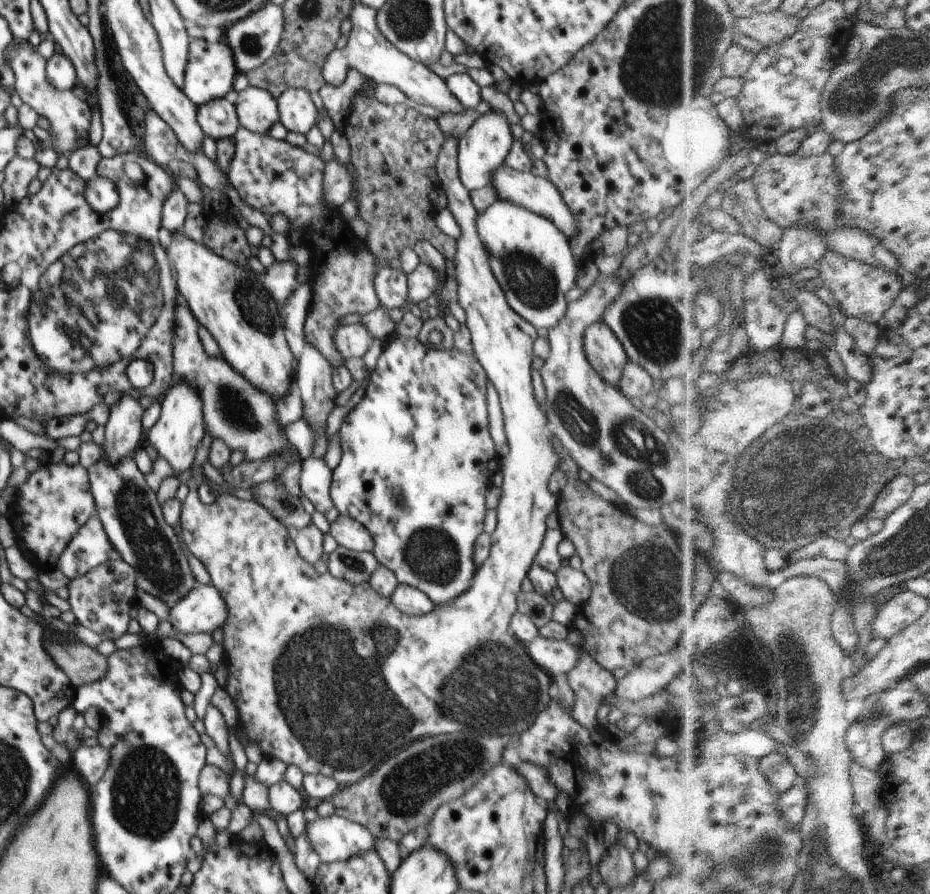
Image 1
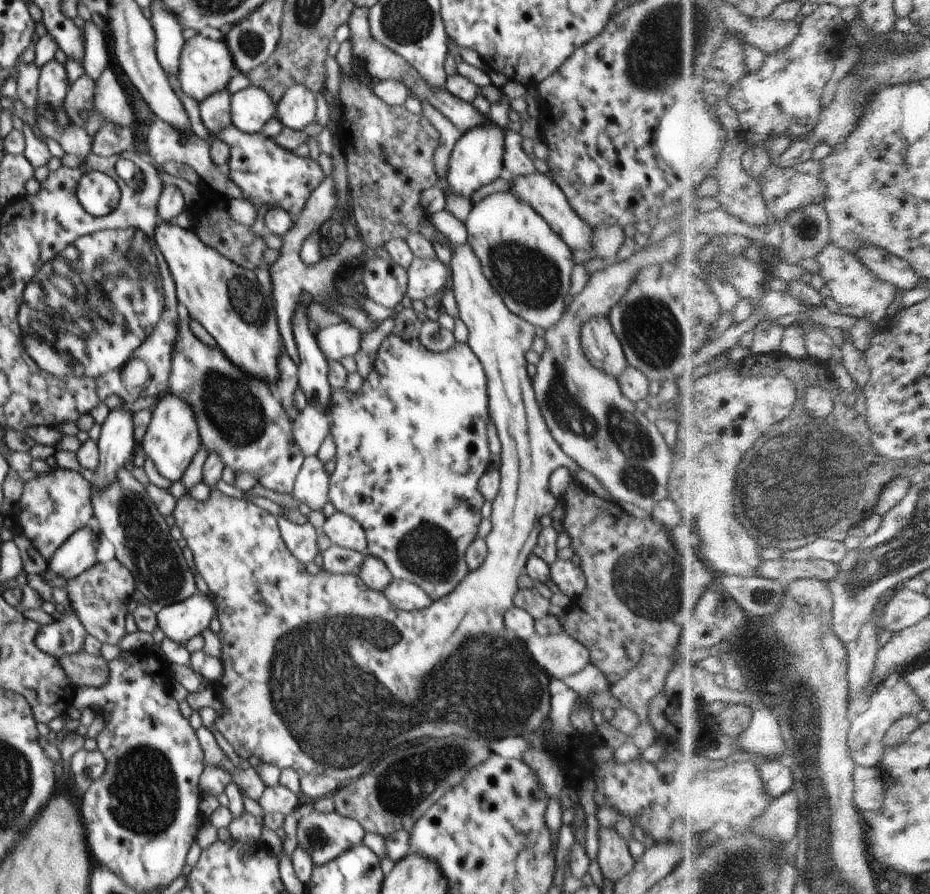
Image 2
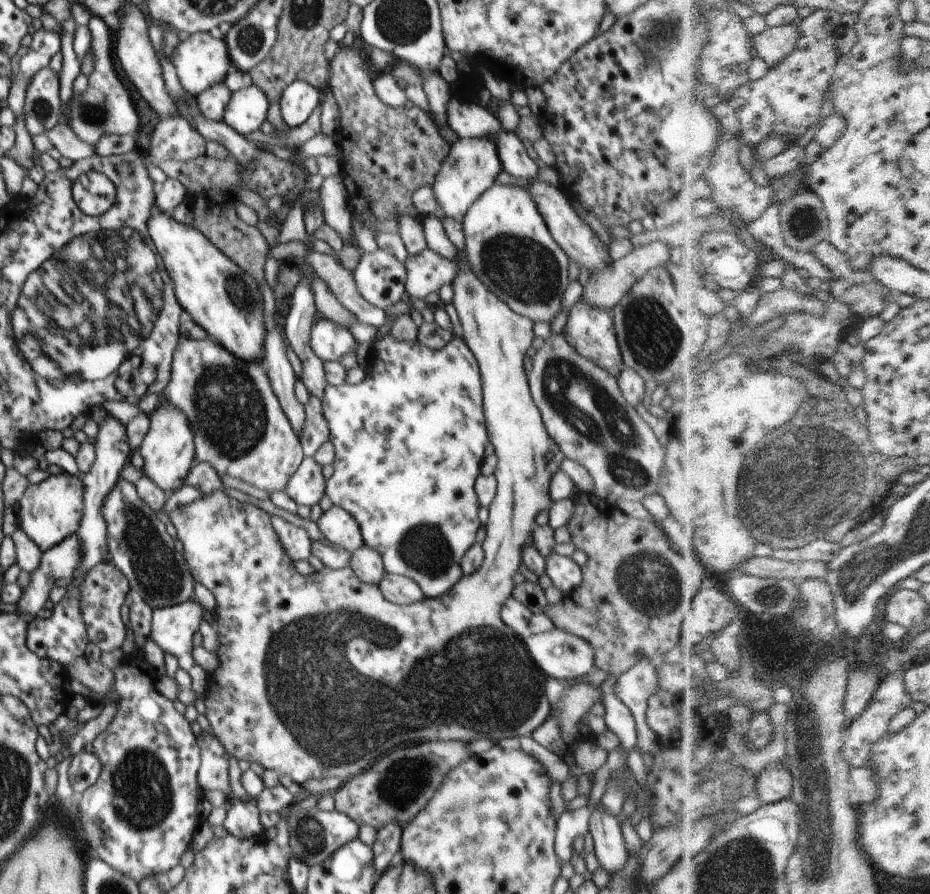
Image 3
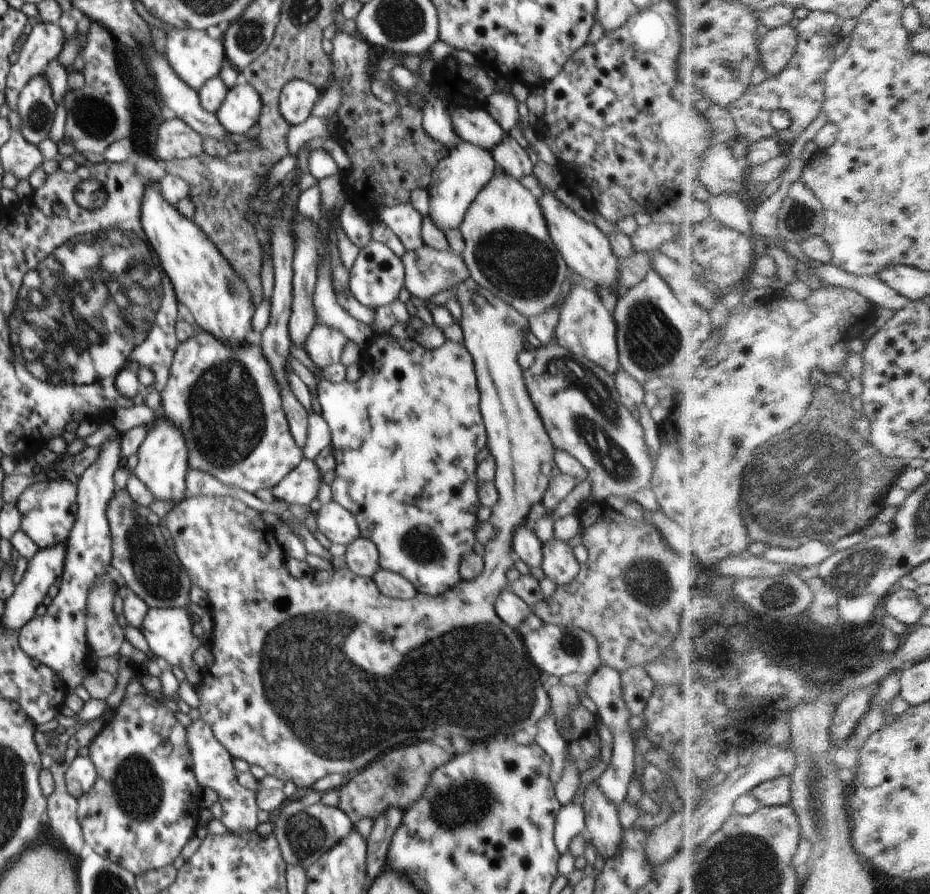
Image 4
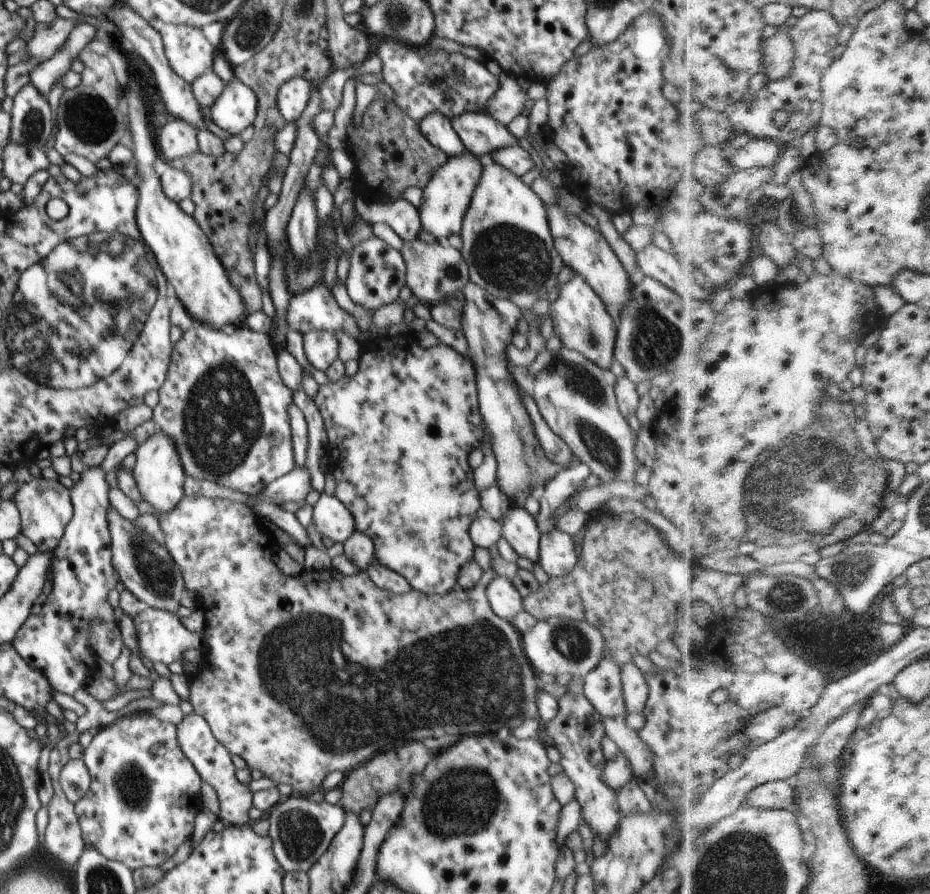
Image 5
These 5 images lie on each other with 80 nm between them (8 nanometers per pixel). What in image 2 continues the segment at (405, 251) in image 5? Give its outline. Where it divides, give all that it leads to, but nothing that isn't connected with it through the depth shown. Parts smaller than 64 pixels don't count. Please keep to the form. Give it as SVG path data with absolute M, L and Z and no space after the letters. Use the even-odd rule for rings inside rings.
M412 259L407 268L407 295L411 300L426 300L446 285L450 276L449 266L436 259Z

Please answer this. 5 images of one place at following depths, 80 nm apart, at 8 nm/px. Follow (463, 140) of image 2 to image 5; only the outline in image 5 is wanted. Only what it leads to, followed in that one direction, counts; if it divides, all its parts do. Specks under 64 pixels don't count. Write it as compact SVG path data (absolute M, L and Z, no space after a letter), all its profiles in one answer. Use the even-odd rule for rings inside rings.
M466 150L450 157L423 188L423 200L418 208L422 229L431 232L438 240L445 242L450 235L460 234L461 226L471 203L471 196L481 179L483 162L481 157Z

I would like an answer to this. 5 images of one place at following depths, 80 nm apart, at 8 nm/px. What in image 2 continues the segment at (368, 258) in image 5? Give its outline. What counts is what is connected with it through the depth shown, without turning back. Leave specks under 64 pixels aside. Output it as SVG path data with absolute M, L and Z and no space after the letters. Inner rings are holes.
M385 254L364 260L361 269L363 286L370 300L394 309L407 294L407 270Z

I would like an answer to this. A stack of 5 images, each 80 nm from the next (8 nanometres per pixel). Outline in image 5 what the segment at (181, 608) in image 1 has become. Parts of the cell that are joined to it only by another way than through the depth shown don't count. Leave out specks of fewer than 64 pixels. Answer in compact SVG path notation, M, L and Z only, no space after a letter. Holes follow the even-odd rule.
M148 607L142 611L133 620L140 643L140 649L137 651L139 656L144 656L147 662L152 664L164 663L172 664L172 662L180 662L183 664L184 652L190 648L200 649L204 646L204 634L199 632L191 632L184 627L180 621L180 617L176 613L164 609L155 609Z

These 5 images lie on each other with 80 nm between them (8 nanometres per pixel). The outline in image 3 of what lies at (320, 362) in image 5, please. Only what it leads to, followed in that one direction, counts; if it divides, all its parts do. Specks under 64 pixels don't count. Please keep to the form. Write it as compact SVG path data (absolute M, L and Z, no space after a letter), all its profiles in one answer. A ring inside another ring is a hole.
M330 319L314 324L310 344L324 363L326 361L340 362L345 354L357 348L350 329Z

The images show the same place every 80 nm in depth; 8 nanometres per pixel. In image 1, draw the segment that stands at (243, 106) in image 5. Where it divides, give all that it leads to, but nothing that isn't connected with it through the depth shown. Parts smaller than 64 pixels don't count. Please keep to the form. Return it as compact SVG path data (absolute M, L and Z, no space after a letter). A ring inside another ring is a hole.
M249 86L238 93L235 103L240 126L254 134L268 133L269 130L280 120L277 99L275 99L266 89Z

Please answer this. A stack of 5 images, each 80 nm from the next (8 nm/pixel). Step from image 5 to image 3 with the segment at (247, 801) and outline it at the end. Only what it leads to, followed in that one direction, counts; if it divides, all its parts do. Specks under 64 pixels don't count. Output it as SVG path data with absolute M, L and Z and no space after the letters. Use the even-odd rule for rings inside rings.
M203 731L201 737L196 737L201 752L201 765L197 774L197 781L205 790L222 790L228 797L230 777L228 776L228 759L231 755L218 739ZM231 792L232 807L227 810L224 828L230 835L240 840L250 839L253 836L263 836L264 828L260 824L257 799L250 796L248 802L242 802Z

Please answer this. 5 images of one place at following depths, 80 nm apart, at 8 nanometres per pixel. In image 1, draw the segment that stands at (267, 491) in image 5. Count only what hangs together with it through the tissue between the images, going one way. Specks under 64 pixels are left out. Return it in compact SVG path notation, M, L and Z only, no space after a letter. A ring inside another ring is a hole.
M308 457L301 462L301 473L299 485L301 491L318 512L328 512L333 502L330 496L331 482L333 481L333 470L331 470L324 459Z

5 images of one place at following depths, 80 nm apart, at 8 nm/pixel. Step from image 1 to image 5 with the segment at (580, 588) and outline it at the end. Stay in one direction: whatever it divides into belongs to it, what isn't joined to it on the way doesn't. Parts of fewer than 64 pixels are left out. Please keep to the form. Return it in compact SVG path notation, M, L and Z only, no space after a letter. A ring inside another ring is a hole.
M555 528L541 535L538 562L549 577L568 576L577 566L578 559L578 547L569 534Z

